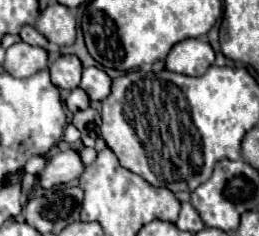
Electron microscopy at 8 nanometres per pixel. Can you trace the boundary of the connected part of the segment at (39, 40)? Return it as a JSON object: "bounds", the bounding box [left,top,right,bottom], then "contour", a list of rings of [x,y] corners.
{"bounds":[19,25,47,47],"contour":[[[25,25],[23,29],[21,29],[21,33],[19,33],[19,37],[25,41],[25,43],[29,43],[29,45],[37,45],[37,47],[47,47],[47,39],[35,29],[35,27],[31,27],[31,25]]]}

